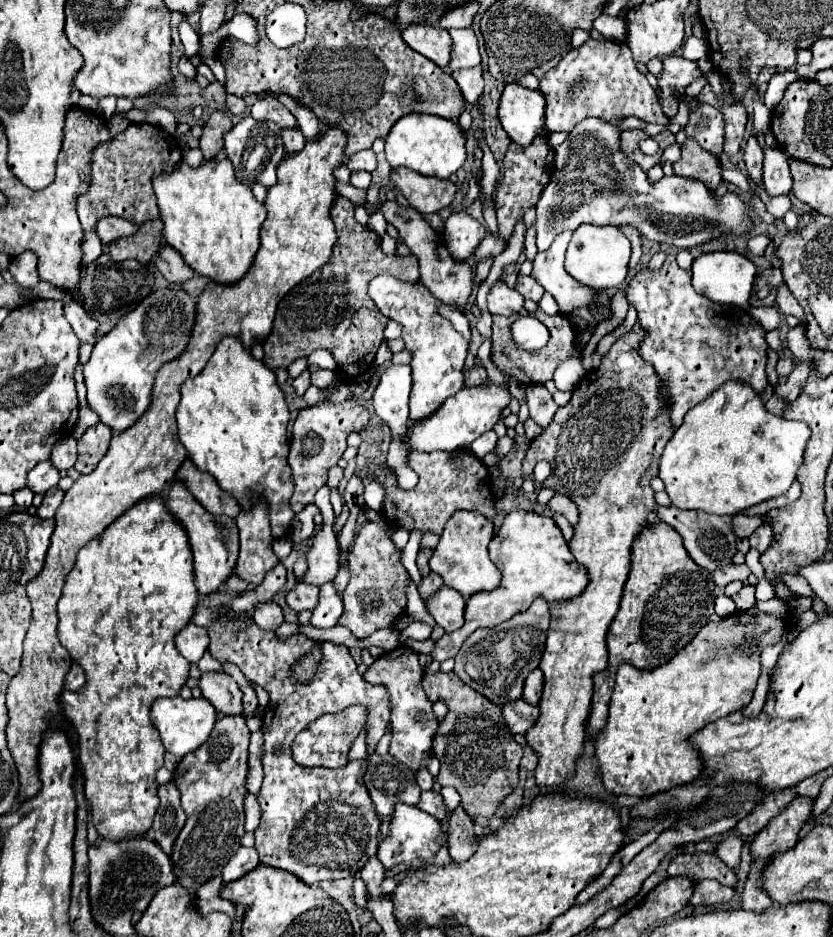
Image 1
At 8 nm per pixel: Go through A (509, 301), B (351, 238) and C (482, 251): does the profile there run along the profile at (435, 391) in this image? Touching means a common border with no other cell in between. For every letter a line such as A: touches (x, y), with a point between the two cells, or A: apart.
A: apart
B: touches (373, 300)
C: apart

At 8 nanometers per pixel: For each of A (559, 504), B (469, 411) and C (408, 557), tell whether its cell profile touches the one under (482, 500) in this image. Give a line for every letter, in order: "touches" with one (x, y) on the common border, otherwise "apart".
A: apart
B: touches (437, 450)
C: touches (419, 530)

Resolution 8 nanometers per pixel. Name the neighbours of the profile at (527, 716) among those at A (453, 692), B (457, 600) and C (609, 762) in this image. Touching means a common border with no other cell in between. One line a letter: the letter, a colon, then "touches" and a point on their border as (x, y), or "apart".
A: touches (505, 721)
B: apart
C: apart

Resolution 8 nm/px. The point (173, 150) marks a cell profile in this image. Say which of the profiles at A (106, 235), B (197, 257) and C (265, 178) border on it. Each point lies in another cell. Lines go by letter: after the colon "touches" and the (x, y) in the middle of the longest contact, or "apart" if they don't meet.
A: touches (111, 216)
B: touches (153, 189)
C: apart

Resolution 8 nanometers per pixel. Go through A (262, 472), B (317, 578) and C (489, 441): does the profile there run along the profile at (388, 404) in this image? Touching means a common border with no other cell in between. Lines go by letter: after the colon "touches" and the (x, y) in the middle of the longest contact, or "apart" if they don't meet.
A: apart
B: apart
C: apart

